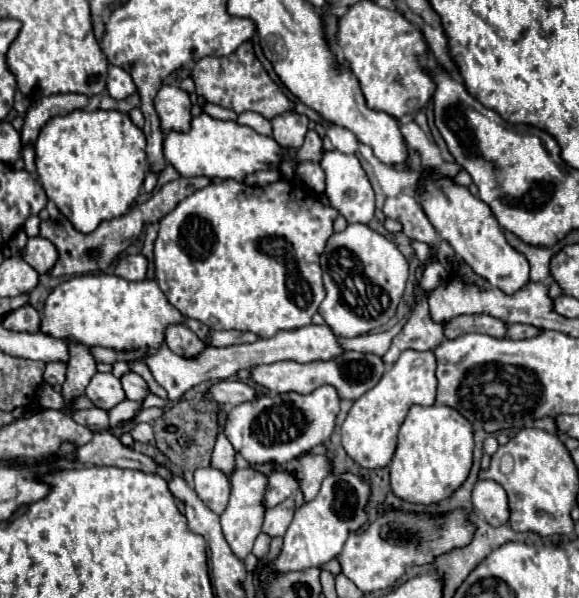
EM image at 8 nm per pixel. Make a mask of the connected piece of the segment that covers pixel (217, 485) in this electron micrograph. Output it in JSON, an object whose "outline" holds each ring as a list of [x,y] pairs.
{"outline":[[[214,468],[214,476],[210,476],[210,480],[202,480],[202,492],[196,494],[214,514],[222,514],[228,504],[230,482],[224,472]]]}

